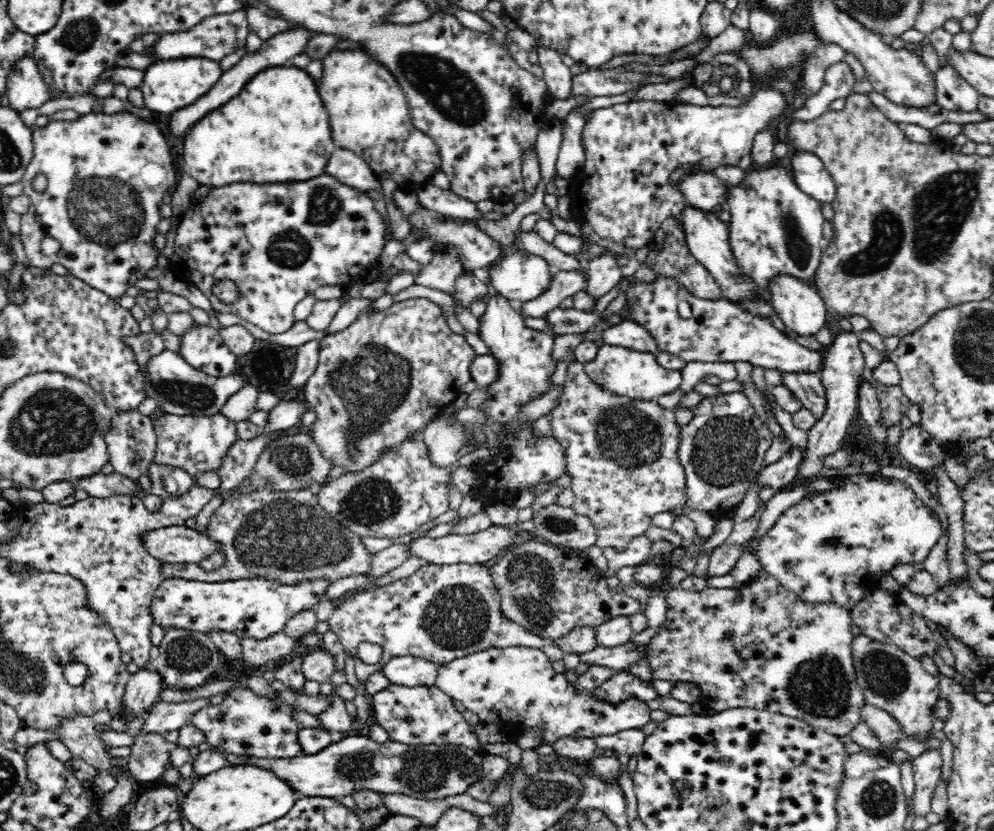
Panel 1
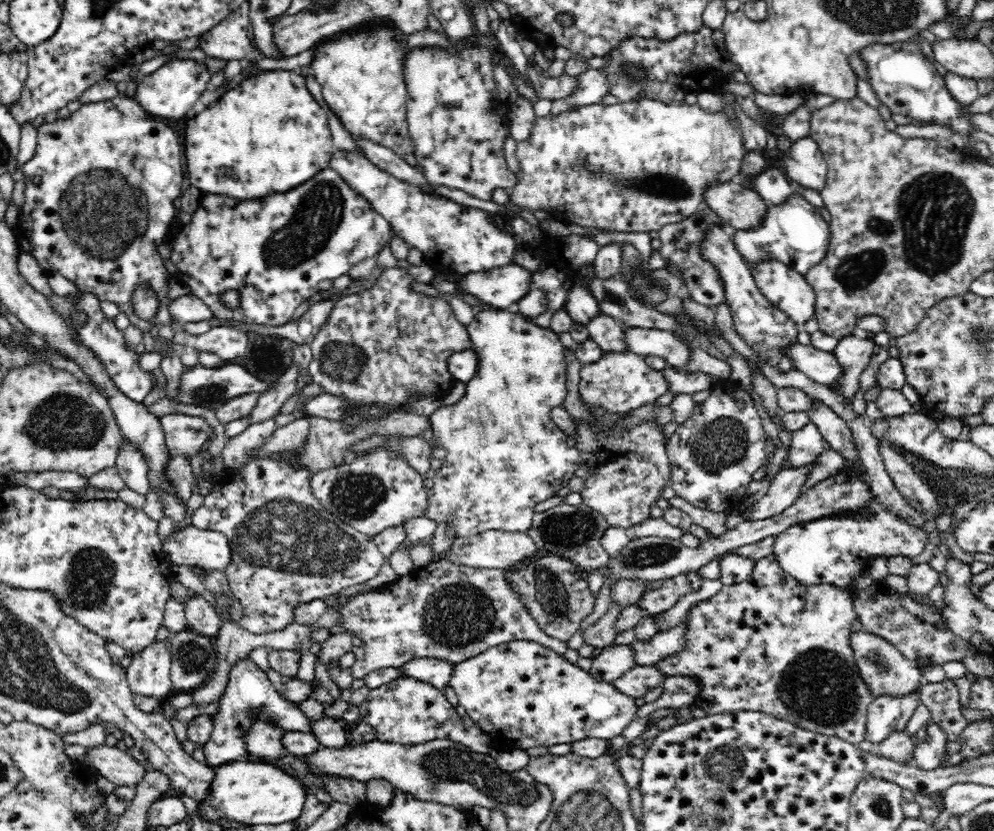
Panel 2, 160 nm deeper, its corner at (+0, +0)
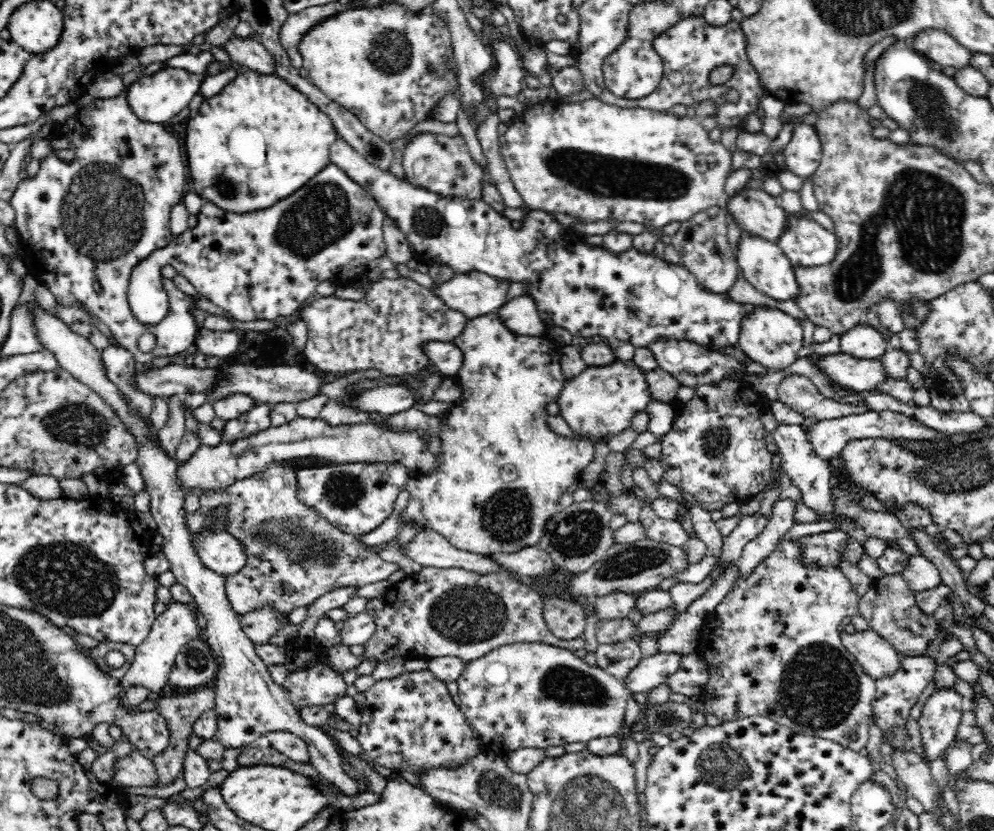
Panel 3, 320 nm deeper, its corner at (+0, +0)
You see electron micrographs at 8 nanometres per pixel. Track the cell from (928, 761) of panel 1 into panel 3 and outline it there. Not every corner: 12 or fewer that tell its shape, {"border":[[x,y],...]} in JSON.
{"border":[[937,688],[917,719],[926,758],[957,737],[962,695]]}

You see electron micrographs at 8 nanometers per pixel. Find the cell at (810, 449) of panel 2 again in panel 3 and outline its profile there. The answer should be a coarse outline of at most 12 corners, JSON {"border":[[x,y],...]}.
{"border":[[884,411],[818,421],[808,432],[826,460],[861,438],[944,438],[916,419]]}

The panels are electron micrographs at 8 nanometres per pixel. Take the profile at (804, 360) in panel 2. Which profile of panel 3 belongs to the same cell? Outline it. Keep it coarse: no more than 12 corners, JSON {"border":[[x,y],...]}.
{"border":[[824,355],[817,364],[852,391],[873,390],[890,376],[881,359]]}

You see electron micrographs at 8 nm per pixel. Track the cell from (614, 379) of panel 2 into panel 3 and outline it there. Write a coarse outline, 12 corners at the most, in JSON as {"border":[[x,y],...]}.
{"border":[[633,361],[586,367],[558,394],[577,440],[604,442],[652,400]]}

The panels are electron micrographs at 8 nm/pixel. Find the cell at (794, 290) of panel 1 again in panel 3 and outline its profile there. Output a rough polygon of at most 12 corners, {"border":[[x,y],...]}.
{"border":[[742,229],[739,270],[754,288],[794,301],[798,283],[780,245]]}

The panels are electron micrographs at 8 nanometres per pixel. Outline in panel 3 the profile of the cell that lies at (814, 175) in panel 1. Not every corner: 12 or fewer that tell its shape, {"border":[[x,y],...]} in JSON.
{"border":[[797,120],[783,150],[787,170],[806,178],[822,160],[815,127]]}

